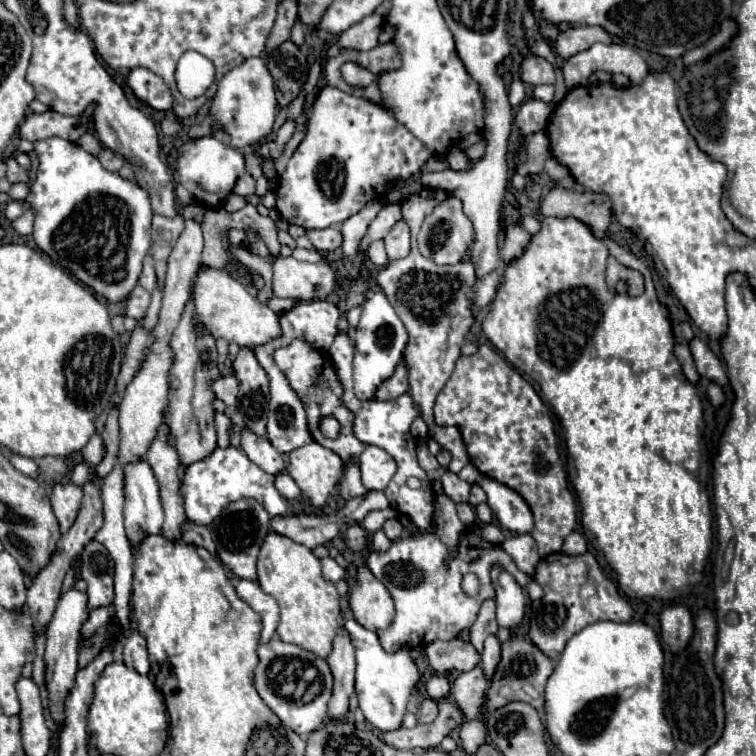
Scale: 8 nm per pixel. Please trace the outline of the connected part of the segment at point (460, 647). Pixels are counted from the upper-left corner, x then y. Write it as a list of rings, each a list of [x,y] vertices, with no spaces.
[[[456,638],[456,640],[434,640],[426,648],[426,656],[430,666],[438,674],[446,672],[466,672],[472,670],[480,662],[480,654],[472,648],[472,644]]]

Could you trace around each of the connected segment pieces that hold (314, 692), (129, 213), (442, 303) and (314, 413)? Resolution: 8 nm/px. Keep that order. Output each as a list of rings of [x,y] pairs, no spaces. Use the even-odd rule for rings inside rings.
[[[272,638],[266,644],[260,644],[258,656],[260,656],[260,664],[256,666],[256,672],[254,672],[254,684],[256,684],[260,698],[282,720],[284,726],[292,728],[298,736],[306,738],[310,732],[320,728],[324,724],[324,718],[326,718],[326,704],[330,700],[330,694],[332,694],[332,674],[330,674],[326,660],[318,658],[316,654],[312,654],[308,650],[302,650],[296,644],[280,642],[278,638]],[[278,660],[290,662],[290,666],[288,664],[284,666],[286,672],[290,672],[290,674],[282,676],[276,672],[272,678],[270,666]]]
[[[48,138],[34,142],[38,156],[38,174],[30,186],[28,204],[34,208],[34,242],[56,264],[70,270],[78,280],[108,298],[110,302],[124,302],[124,296],[136,286],[142,272],[142,260],[150,248],[150,222],[154,216],[150,194],[118,172],[106,170],[96,156],[82,150],[78,144],[64,138]]]
[[[422,188],[402,200],[402,204],[400,204],[402,218],[410,226],[410,232],[412,232],[412,252],[406,258],[388,262],[384,268],[380,268],[376,274],[376,284],[384,290],[388,302],[392,304],[394,312],[398,314],[398,318],[404,322],[404,326],[408,330],[408,344],[404,350],[404,360],[406,360],[408,372],[410,372],[410,388],[422,388],[422,394],[412,394],[412,400],[414,400],[416,408],[420,410],[422,420],[428,424],[430,436],[434,436],[434,440],[452,454],[452,462],[450,462],[448,470],[460,472],[460,468],[470,462],[466,456],[466,446],[464,446],[462,434],[460,434],[458,426],[438,426],[434,422],[432,410],[436,404],[436,396],[448,382],[448,378],[454,370],[454,364],[460,356],[460,344],[464,342],[464,336],[474,322],[474,316],[470,312],[470,300],[466,294],[474,288],[476,274],[474,274],[474,266],[472,266],[470,258],[466,258],[454,266],[438,266],[432,260],[424,258],[416,248],[416,234],[418,234],[424,218],[430,216],[432,210],[444,198],[446,198],[444,192]]]
[[[294,338],[292,344],[284,346],[284,348],[278,348],[274,352],[274,362],[278,364],[278,368],[284,372],[284,376],[288,378],[292,390],[298,394],[298,398],[302,400],[304,408],[306,408],[306,416],[308,416],[308,430],[312,434],[312,438],[322,444],[324,448],[336,452],[344,466],[348,464],[358,464],[360,462],[360,452],[364,450],[364,444],[354,436],[354,414],[342,404],[342,386],[340,386],[340,380],[338,380],[338,374],[336,374],[336,368],[332,364],[332,360],[326,356],[326,352],[314,348],[310,342],[306,342],[304,338]],[[324,414],[332,414],[340,420],[342,424],[342,432],[336,440],[328,440],[320,434],[318,430],[318,422]]]

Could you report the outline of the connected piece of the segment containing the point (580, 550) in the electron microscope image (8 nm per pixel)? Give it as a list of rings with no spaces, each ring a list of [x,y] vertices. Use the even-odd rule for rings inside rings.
[[[572,532],[572,534],[564,540],[562,552],[564,552],[564,554],[570,554],[570,556],[584,554],[584,552],[586,552],[586,538],[584,538],[580,532]]]

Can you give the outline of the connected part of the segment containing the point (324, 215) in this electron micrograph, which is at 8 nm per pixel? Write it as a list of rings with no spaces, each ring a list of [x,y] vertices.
[[[324,86],[310,108],[306,136],[296,148],[294,156],[288,160],[288,166],[278,180],[276,212],[288,224],[296,224],[302,228],[328,228],[334,224],[342,224],[346,218],[364,208],[366,202],[380,198],[386,182],[416,174],[430,158],[430,150],[382,106],[372,104],[364,98],[344,94],[338,88]]]

